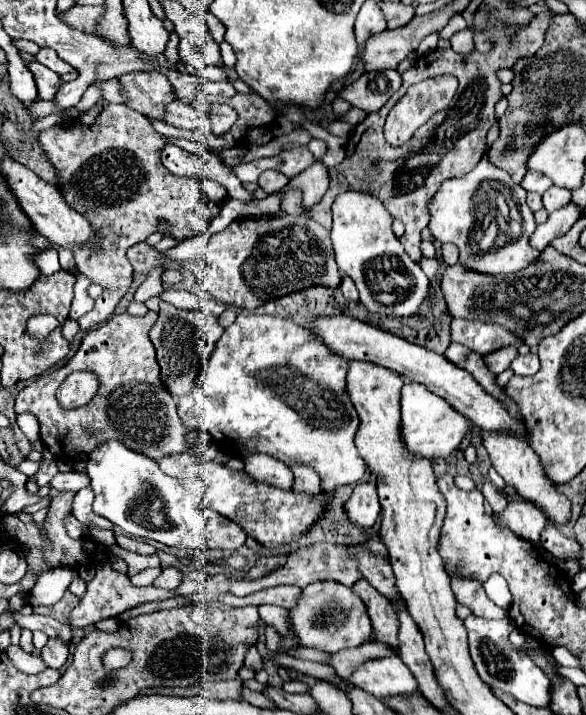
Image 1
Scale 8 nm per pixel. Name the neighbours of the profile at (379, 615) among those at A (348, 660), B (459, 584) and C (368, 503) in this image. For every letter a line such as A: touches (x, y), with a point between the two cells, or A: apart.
A: touches (387, 644)
B: apart
C: apart

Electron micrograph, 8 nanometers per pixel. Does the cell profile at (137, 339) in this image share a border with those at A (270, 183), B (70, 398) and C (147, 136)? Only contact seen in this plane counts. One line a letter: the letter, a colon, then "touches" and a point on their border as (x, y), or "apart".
A: apart
B: touches (88, 401)
C: touches (100, 323)

